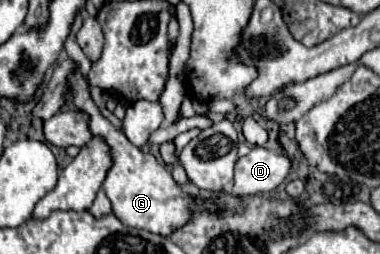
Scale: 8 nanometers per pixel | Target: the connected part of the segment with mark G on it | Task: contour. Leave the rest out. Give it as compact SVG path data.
M76 68L70 76L68 76L68 92L72 94L72 104L88 114L88 126L90 132L98 138L102 138L108 148L110 148L110 158L112 158L112 166L108 168L106 174L106 194L112 202L112 212L126 224L132 228L144 228L148 232L160 234L160 236L170 236L172 230L184 226L188 222L188 218L192 216L194 210L202 210L202 208L216 208L216 206L206 206L200 202L190 200L190 196L186 192L180 190L180 186L174 182L174 178L168 172L168 166L158 162L152 154L142 152L140 148L132 146L128 142L128 138L116 130L100 112L100 108L94 104L90 90L88 90L88 80L82 76L80 68Z

